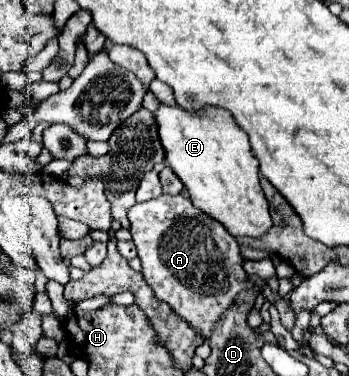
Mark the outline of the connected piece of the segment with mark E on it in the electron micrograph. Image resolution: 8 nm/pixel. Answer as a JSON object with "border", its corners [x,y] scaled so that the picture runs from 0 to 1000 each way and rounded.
{"border":[[[458,277],[447,324],[476,399],[476,431],[539,500],[562,553],[642,596],[670,633],[745,633],[779,606],[774,548],[745,495],[739,420],[716,394],[711,356],[670,330],[653,298],[625,287],[527,298],[510,282]]]}

